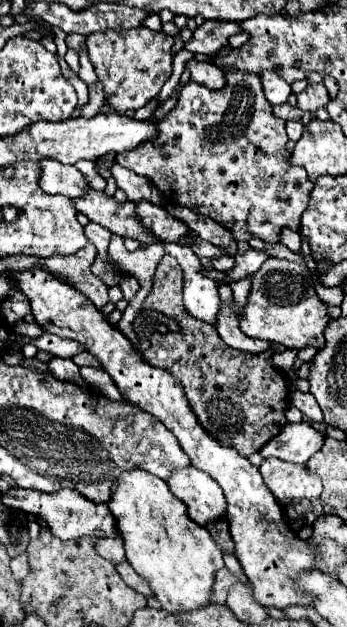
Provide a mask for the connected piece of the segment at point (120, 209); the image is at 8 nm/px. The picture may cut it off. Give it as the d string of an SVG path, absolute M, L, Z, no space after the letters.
M90 188L84 198L74 198L72 200L76 206L76 212L88 216L90 222L96 222L104 228L108 228L112 234L118 236L130 236L140 240L142 246L156 244L156 238L148 228L140 224L140 218L134 214L136 204L134 202L124 202L118 204L114 196L108 196L106 192Z

